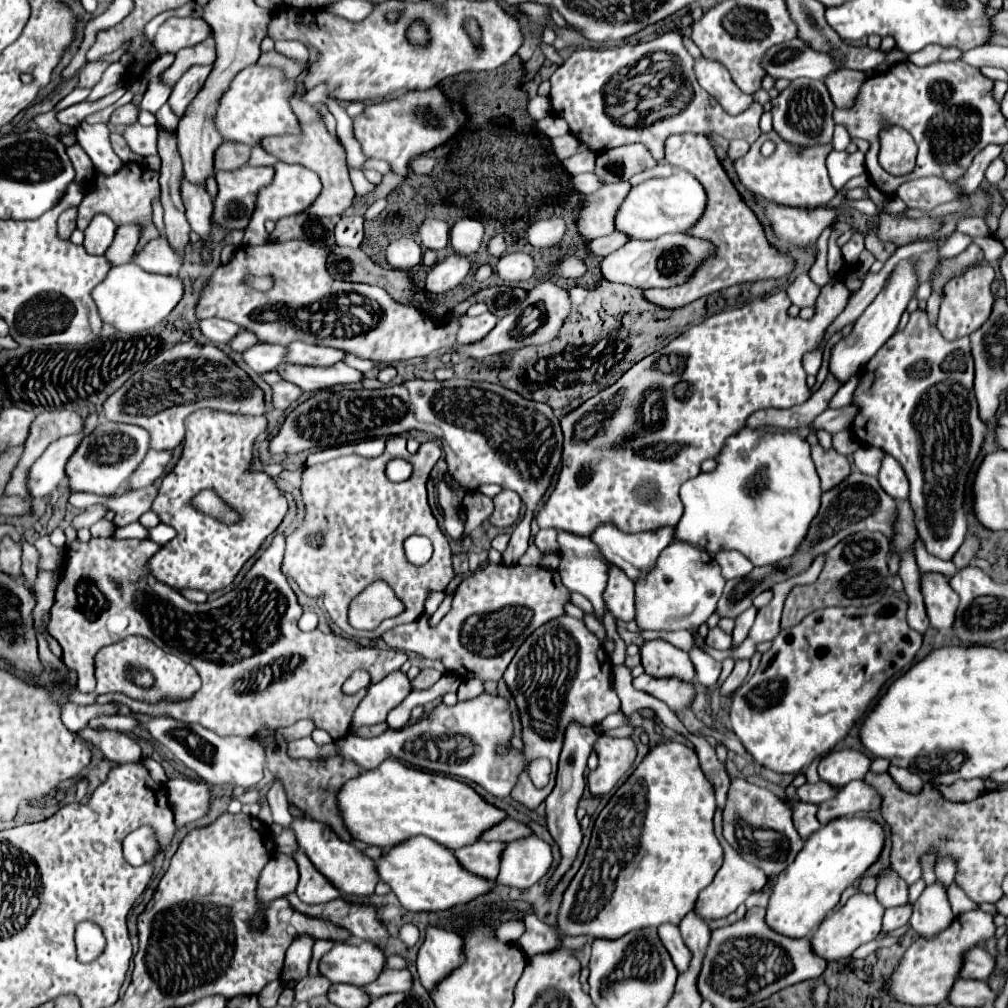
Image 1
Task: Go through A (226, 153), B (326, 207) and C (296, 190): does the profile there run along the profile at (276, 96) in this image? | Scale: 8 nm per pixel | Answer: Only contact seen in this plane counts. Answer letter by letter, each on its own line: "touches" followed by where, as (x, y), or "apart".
A: touches (237, 143)
B: touches (298, 122)
C: apart

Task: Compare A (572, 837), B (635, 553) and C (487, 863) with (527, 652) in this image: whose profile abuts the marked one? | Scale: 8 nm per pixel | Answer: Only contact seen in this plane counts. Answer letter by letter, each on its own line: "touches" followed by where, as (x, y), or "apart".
A: touches (561, 748)
B: apart
C: apart

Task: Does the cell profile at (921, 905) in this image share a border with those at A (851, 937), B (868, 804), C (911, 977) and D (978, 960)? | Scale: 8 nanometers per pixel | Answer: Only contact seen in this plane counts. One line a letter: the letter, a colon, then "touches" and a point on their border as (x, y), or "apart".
A: apart
B: apart
C: touches (938, 933)
D: apart

